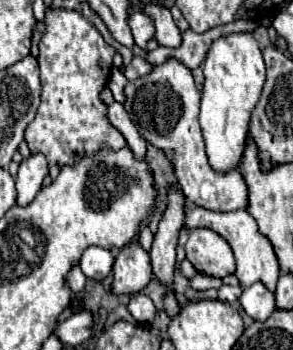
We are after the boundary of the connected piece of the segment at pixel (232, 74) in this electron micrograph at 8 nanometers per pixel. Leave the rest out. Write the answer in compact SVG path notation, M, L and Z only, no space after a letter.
M247 31L221 35L213 41L211 49L207 51L203 71L205 83L201 91L199 121L203 129L209 163L217 171L229 171L241 161L245 139L249 135L251 109L259 101L261 87L265 83L265 63L261 57L261 47L257 39Z

